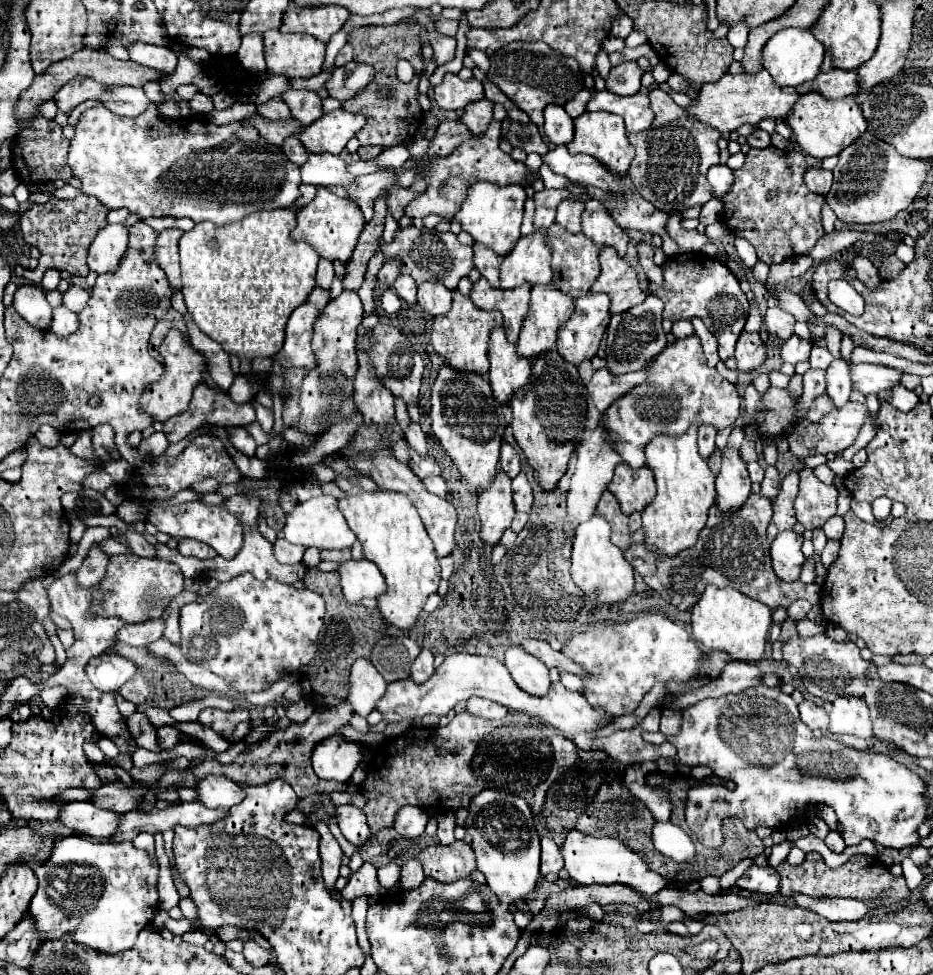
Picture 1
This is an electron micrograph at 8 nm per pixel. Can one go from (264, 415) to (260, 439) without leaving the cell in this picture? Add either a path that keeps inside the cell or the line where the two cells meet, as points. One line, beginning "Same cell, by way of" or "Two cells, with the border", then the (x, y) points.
Two cells, with the border (257, 420), (258, 423), (260, 423), (260, 425), (262, 426), (262, 429), (264, 429), (264, 433), (268, 433), (268, 435), (270, 435)

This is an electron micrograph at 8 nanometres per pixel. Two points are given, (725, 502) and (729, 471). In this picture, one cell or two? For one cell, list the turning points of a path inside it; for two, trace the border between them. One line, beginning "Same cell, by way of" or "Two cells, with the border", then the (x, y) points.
Same cell, by way of (732, 487)

